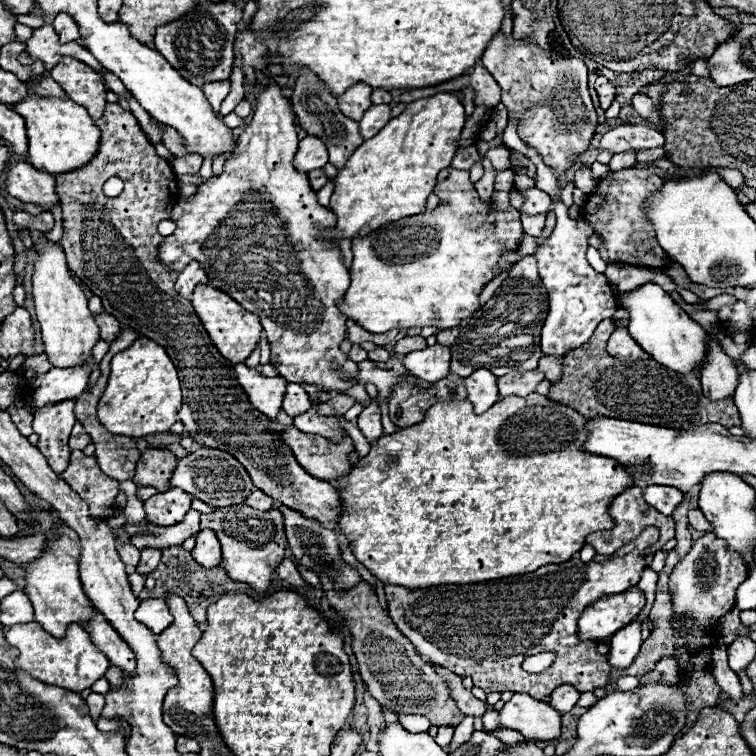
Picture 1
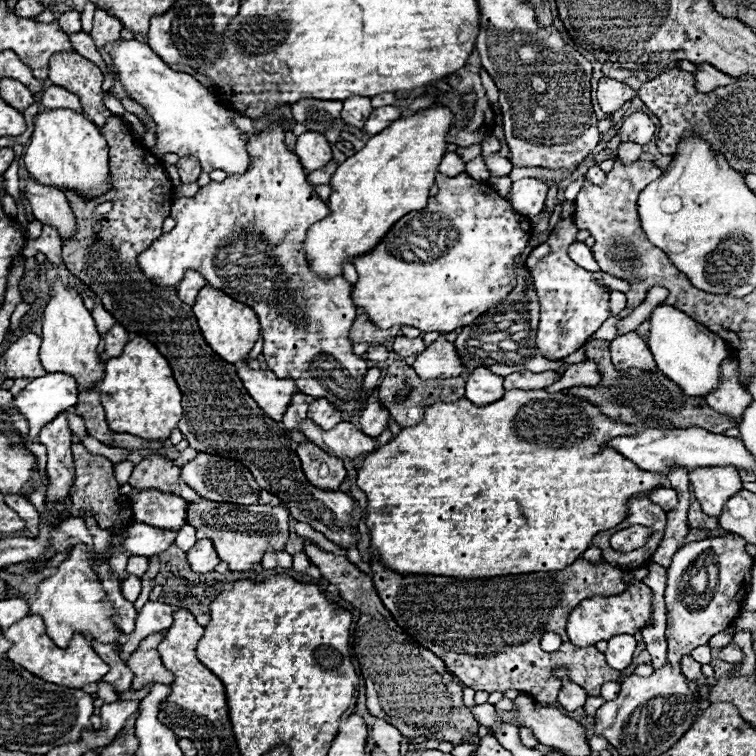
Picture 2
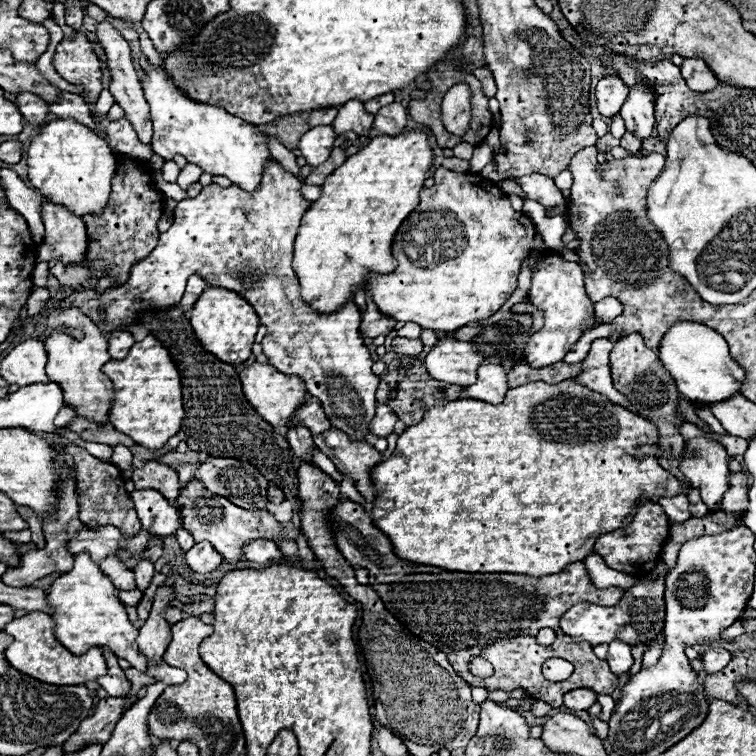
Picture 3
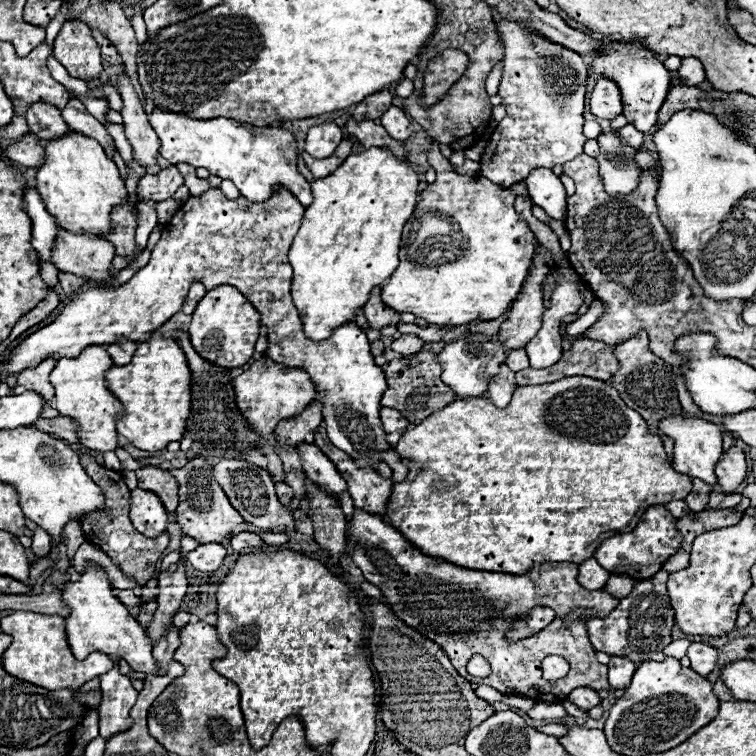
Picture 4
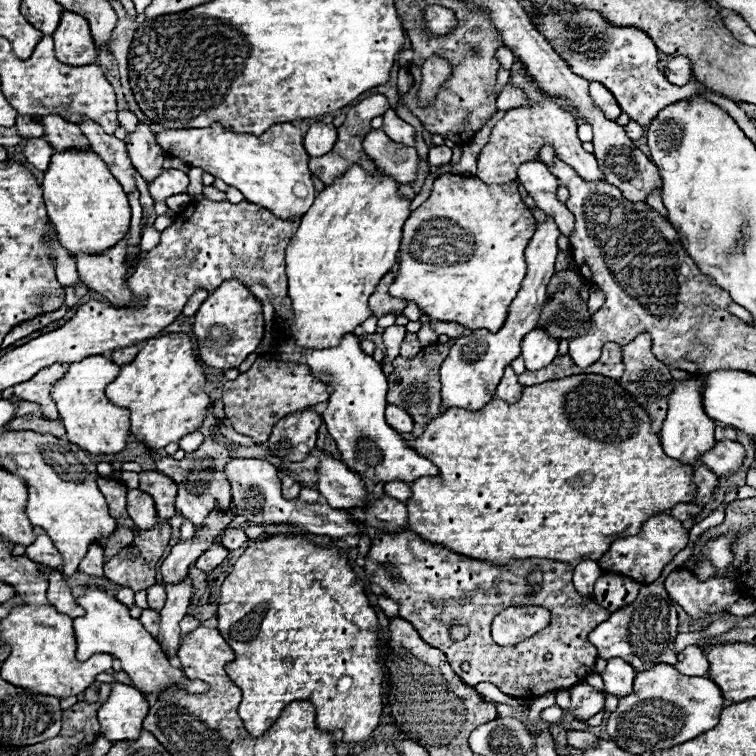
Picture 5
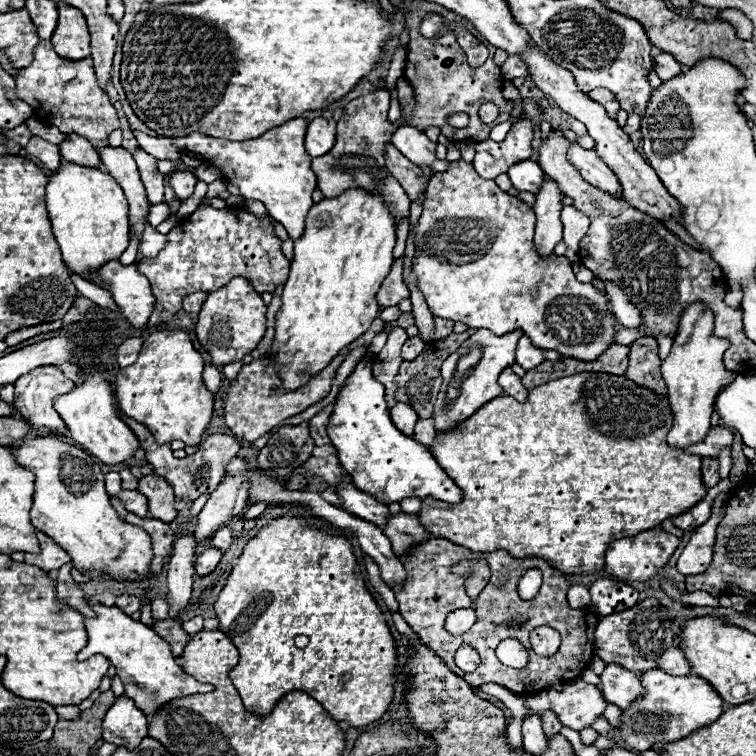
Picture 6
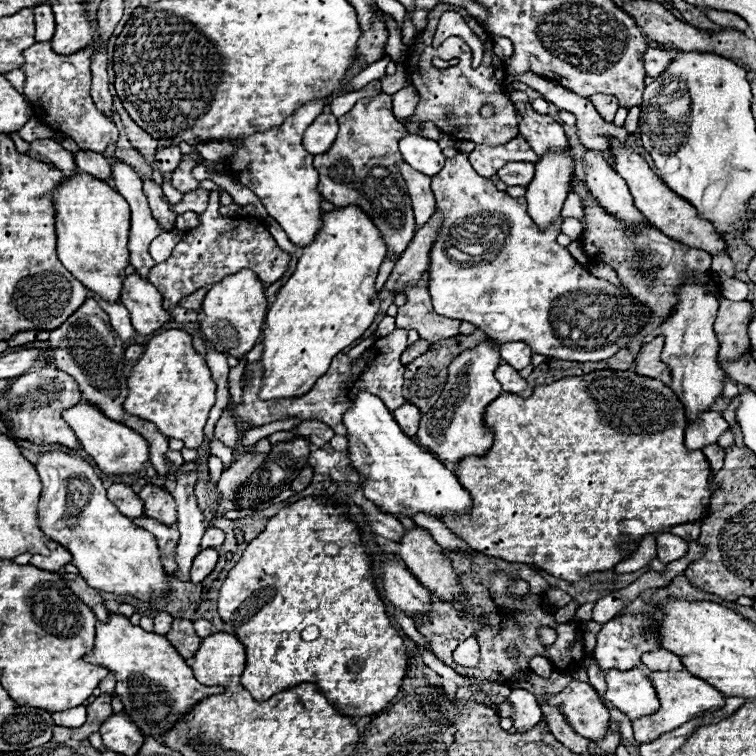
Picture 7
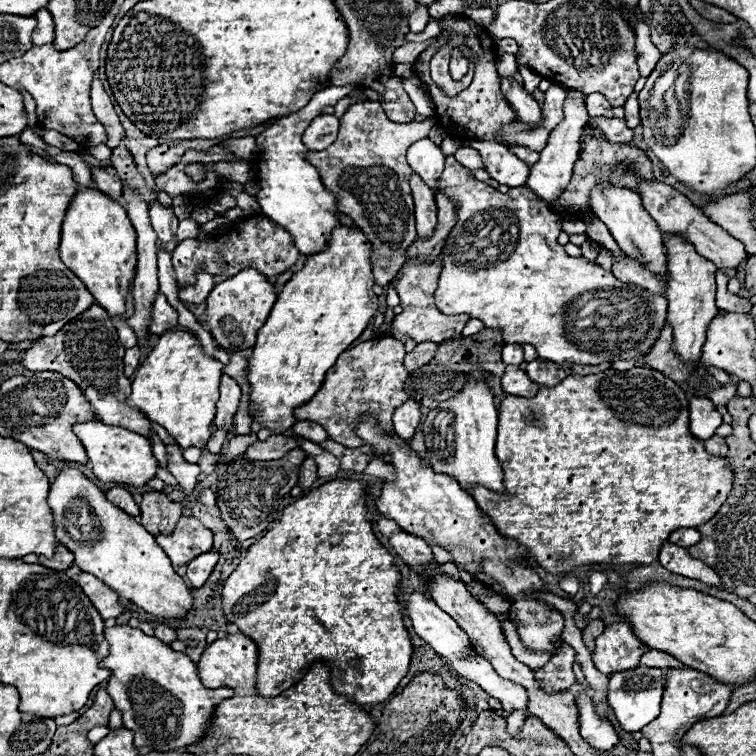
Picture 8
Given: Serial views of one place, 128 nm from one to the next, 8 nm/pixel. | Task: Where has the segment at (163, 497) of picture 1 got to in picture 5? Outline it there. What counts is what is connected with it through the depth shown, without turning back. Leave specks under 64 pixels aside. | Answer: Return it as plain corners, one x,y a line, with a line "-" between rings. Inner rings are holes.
128,490
128,514
138,528
152,528
158,522
154,500
142,490

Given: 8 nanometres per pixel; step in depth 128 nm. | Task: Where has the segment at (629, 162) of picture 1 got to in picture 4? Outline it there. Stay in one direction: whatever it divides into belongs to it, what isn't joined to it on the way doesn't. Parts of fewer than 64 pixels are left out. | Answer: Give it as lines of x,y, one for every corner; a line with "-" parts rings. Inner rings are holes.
626,124
624,128
620,128
618,130
620,134
622,134
622,138
630,144
630,146
634,146
634,148
640,148
642,146
642,142
644,142
644,134
642,132
638,132
632,124

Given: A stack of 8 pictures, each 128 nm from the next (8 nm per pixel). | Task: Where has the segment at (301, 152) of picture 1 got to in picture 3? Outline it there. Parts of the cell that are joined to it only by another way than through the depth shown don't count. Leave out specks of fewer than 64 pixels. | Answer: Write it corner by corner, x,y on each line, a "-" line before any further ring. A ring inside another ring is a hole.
330,124
314,126
302,136
300,152
310,166
318,166
328,160
332,148
334,148
334,140
336,140
336,132
332,130

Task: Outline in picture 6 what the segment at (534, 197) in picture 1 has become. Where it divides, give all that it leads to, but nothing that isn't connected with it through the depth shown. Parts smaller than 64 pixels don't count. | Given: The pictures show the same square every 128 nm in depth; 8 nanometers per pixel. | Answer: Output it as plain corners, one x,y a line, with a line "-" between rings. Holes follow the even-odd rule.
524,160
524,162
508,168
508,178
516,190
536,192
538,184
542,184
542,180
544,180
544,172
540,170
540,166
536,162
-
566,208
562,210
562,224
564,224
564,242
568,246
566,256
574,262
578,260
578,242
588,230
590,220
584,212
578,212
576,208

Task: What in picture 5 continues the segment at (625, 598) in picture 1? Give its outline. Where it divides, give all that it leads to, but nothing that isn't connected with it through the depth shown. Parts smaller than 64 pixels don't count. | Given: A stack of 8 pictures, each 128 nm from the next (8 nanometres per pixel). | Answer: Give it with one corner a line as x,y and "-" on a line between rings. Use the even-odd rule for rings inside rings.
721,505
708,517
696,523
689,531
688,545
676,556
674,564
664,568
662,576
656,582
642,586
638,598
630,606
612,612
612,616
606,622
598,624
590,632
590,642
598,648
598,658
604,658
604,660
622,658
628,664
632,664
638,672
652,668
652,664
660,664
660,662
676,664
676,652
674,652
674,640
678,634
678,630
676,630
676,608
672,606
668,592
662,586
662,580
692,556
696,539
708,528
721,524
724,516
725,506

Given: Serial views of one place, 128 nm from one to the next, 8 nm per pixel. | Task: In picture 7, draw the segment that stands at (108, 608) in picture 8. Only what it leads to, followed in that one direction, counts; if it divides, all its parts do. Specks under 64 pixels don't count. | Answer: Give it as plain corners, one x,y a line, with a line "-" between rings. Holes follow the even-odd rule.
64,574
64,580
66,580
68,586
72,586
72,592
74,592
84,604
88,604
88,606
94,610
94,614
96,614
96,618
98,618
100,622
106,622
106,620
108,620
110,610
106,608
104,598
98,594
98,590
90,588
90,586
86,584
86,580
80,578
78,574

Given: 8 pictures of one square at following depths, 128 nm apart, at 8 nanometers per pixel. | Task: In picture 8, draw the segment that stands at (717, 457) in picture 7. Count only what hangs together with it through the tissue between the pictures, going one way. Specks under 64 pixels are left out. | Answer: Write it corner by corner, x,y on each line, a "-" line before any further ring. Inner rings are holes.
714,434
712,438
708,438
706,442
706,450
710,452
710,454
714,454
714,456
726,456
726,440
722,438
722,436
718,436
718,434

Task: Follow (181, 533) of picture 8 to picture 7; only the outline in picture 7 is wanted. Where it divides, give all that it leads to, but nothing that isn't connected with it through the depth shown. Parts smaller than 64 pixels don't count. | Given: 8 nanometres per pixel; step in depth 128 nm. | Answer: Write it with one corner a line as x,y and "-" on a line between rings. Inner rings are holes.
138,518
134,524
146,528
148,532
154,532
154,536
158,538
158,546
162,552
162,566
168,574
176,574
178,572
178,564
176,564
176,546
178,546
178,528
174,526
166,526
162,522
156,522
152,518
-
208,526
206,532
204,532
200,546
203,549
216,548
216,546
220,546
220,544
224,544
224,532
218,530
218,528
214,528
214,526

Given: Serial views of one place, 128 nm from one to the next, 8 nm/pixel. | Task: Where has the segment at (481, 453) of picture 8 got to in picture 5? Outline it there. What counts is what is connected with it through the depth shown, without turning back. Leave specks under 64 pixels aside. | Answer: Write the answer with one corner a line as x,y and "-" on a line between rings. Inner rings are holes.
552,216
538,224
536,234
532,236
526,248
528,272
522,282
518,296
510,306
508,320
504,326
492,334
490,330
474,330
468,336
462,336
454,342
448,358
440,366
440,382
442,382
442,412
448,408
464,408
464,410
480,410
484,408
496,394
496,386
504,374
504,368
510,366
520,356
520,340
536,328
540,306
546,302
546,286
554,274
554,260
558,254
558,238
560,230
554,224

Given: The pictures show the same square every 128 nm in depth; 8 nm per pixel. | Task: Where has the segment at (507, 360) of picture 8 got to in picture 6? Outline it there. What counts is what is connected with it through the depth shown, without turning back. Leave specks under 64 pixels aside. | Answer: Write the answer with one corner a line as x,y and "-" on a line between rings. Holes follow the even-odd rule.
522,336
518,340
518,346
516,346
514,354
516,354
516,364
520,364
524,370
534,368
536,364
540,364
544,360
544,350
532,346
528,336

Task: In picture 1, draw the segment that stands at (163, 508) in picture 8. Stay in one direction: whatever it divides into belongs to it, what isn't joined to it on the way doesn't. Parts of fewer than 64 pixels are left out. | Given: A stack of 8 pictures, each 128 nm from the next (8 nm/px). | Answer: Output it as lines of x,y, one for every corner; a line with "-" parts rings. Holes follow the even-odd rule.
150,448
146,450
138,464
134,482
136,486
152,486
158,492
166,492
170,488
170,476
178,466
178,458
170,450

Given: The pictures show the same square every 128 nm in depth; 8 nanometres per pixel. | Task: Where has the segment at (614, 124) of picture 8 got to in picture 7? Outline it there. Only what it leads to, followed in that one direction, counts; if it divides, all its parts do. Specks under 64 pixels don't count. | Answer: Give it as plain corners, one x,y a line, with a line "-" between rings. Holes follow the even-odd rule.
531,72
506,75
518,82
524,82
524,84
528,84
528,86
532,86
532,88
538,90
538,92
540,92
548,102
556,104
558,108
572,112
572,114
578,118
578,124
576,124
576,126
578,126
578,136
580,136
580,142
582,142
586,148
590,148
590,150
608,150
612,140
626,142
626,138
628,138
626,128
614,126
612,122
606,122
606,120
603,120
598,112
596,112
596,108
592,106
592,102
590,102
588,98
584,98
584,96
576,96
574,92
568,92
566,88
560,88
560,84
552,84
550,80
544,80
542,76
535,75

